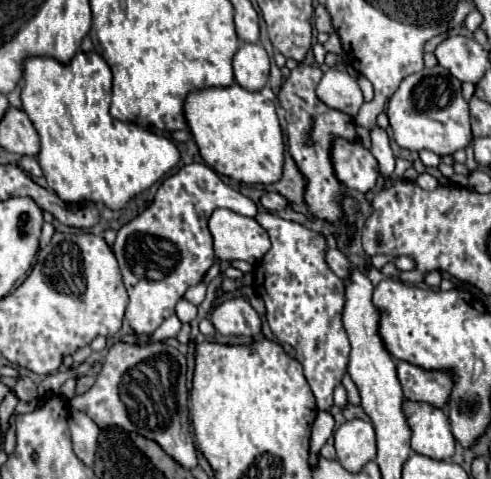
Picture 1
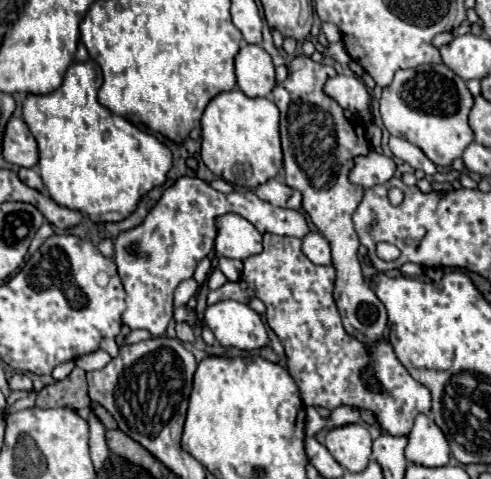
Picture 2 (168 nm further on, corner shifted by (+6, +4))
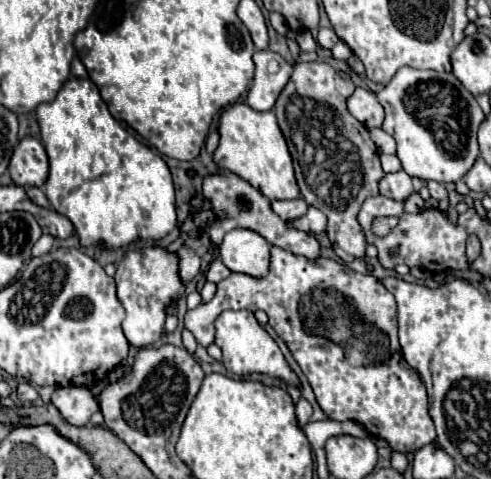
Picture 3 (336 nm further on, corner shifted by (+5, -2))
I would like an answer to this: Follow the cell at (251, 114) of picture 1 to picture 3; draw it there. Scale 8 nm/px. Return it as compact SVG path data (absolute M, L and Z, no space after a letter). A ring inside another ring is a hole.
M233 103L219 115L219 145L213 161L221 171L231 171L257 187L267 199L297 199L299 187L293 175L293 161L273 111L253 111L247 103Z

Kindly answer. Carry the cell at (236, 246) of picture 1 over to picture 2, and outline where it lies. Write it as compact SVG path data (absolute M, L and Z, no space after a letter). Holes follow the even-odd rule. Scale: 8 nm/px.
M228 213L216 219L216 253L228 259L248 259L262 253L262 233L244 217Z

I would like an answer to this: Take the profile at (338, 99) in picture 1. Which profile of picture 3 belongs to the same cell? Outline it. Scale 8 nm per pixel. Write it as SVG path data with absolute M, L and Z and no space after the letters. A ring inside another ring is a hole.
M355 87L353 95L349 95L347 99L347 109L367 129L381 127L383 123L383 107L379 105L375 93L365 87Z

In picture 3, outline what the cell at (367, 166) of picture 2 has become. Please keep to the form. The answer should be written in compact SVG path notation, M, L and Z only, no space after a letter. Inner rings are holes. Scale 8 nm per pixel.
M397 171L397 173L387 173L383 175L381 183L379 183L379 193L383 197L391 197L397 201L405 201L411 193L413 193L413 185L411 185L411 177L405 175L405 171Z

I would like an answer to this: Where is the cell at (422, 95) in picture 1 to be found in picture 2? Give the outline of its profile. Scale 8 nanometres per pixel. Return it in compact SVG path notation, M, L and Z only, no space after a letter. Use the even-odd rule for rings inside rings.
M444 63L440 65L420 65L416 69L400 69L396 71L392 83L382 89L380 97L380 117L382 125L388 129L388 133L396 137L404 137L406 141L414 143L424 151L424 155L438 167L452 165L454 159L462 157L464 149L474 141L474 133L468 125L468 113L474 105L474 97L468 91L464 79L460 79L452 69L448 69Z

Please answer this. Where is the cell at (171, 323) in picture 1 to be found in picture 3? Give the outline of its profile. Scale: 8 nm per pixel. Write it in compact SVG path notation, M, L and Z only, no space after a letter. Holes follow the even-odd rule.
M271 245L271 265L265 277L257 279L245 273L231 273L227 279L217 283L217 293L211 301L199 305L193 311L187 311L183 325L193 333L199 345L207 347L215 339L215 317L227 309L263 309L267 313L269 325L277 331L277 335L293 353L297 365L301 367L315 393L319 407L329 419L359 421L367 429L367 433L385 439L389 447L399 453L415 451L435 439L435 427L429 415L425 385L403 359L397 341L395 297L377 277L355 273L339 261L331 261L325 257L311 261Z

